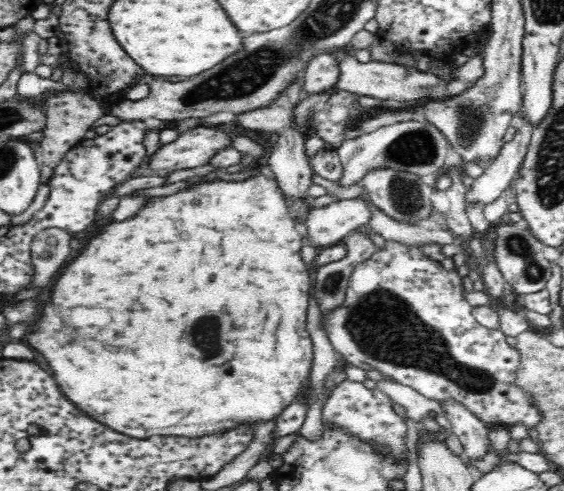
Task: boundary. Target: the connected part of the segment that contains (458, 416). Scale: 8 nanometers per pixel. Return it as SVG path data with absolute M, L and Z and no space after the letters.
M447 401L441 405L451 423L451 432L458 436L463 446L462 459L467 464L480 461L491 451L489 426L455 401Z

